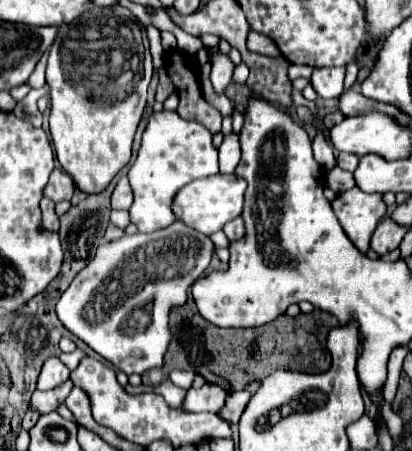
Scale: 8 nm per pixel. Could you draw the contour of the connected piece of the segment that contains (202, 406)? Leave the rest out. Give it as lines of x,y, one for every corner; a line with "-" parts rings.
206,382
199,390
195,388
187,390
181,408
185,412
219,412
219,408
225,404
225,396
227,396
225,390

